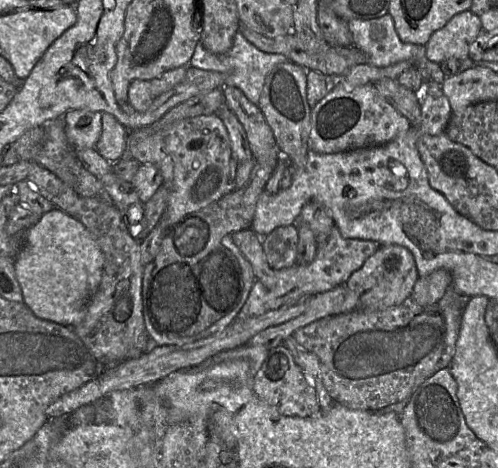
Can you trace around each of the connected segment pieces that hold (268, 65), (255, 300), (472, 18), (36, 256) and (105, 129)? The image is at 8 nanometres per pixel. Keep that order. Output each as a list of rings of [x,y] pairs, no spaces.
[[[237,32],[231,49],[224,54],[213,54],[207,51],[201,43],[197,43],[189,65],[207,71],[217,71],[226,74],[224,86],[233,86],[243,92],[247,99],[257,105],[267,75],[272,69],[288,59],[282,54],[266,53],[251,44],[241,33]]]
[[[335,225],[323,246],[317,247],[314,260],[307,265],[294,265],[290,268],[276,270],[276,284],[267,288],[261,281],[255,280],[248,298],[241,308],[236,320],[262,315],[308,296],[329,291],[340,284],[345,284],[350,276],[373,255],[381,245],[372,240],[343,238]]]
[[[469,10],[461,12],[431,35],[425,44],[426,57],[438,64],[450,58],[464,60],[469,55],[469,45],[482,31],[479,16]]]
[[[53,208],[24,231],[23,244],[15,258],[15,275],[24,303],[40,319],[77,326],[98,290],[104,261],[103,252],[88,229],[76,218]]]
[[[102,113],[102,132],[96,150],[111,163],[121,160],[126,153],[128,133],[113,115]]]

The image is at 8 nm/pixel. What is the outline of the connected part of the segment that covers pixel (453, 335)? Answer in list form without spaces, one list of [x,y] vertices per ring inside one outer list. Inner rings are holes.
[[[450,286],[441,300],[436,303],[445,323],[444,351],[438,363],[438,369],[450,368],[462,324],[462,299],[465,298]]]

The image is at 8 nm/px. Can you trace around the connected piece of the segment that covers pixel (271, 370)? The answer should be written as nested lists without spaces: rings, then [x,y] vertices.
[[[284,345],[269,350],[255,375],[253,389],[260,399],[274,406],[284,416],[306,418],[322,411],[315,388]]]

